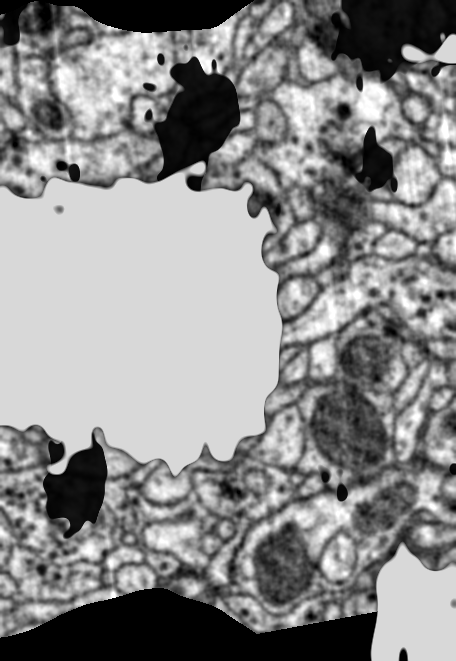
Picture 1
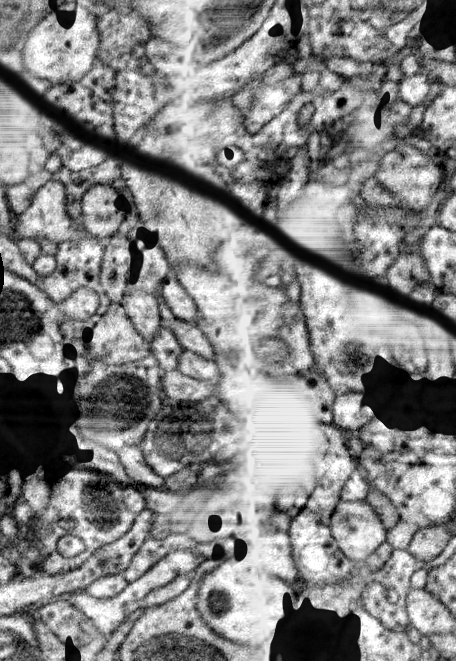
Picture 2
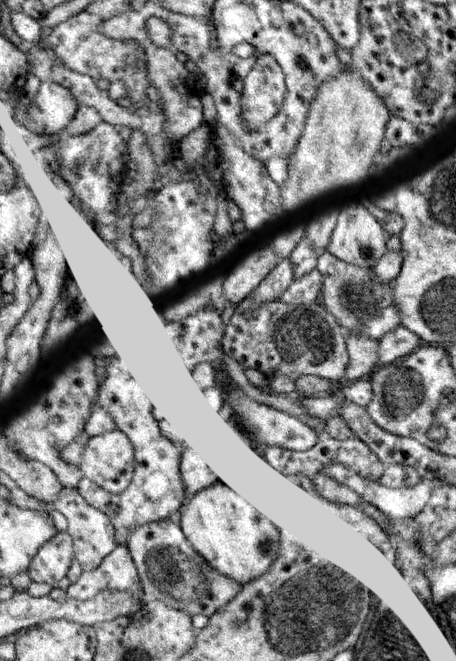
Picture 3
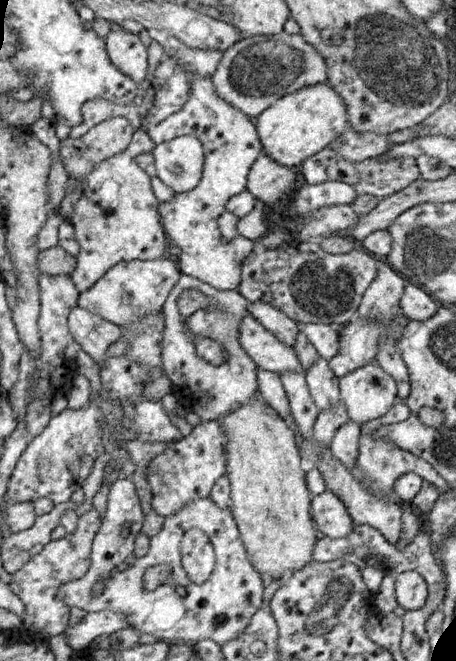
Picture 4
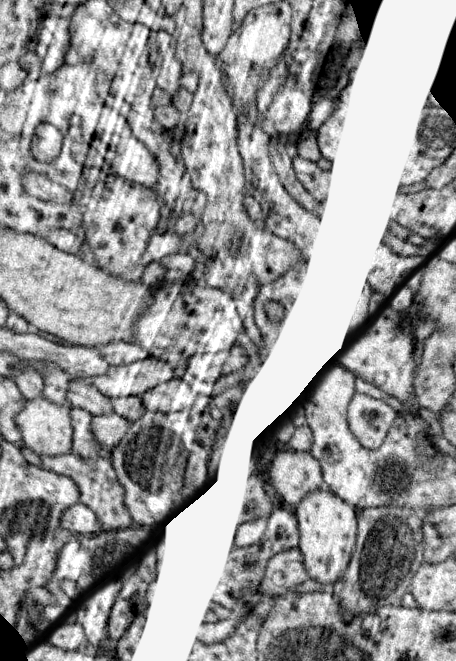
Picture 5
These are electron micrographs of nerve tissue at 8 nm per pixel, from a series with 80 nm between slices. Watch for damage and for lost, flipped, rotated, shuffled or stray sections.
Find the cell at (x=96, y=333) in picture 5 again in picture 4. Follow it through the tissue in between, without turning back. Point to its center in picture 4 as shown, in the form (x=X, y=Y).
(x=270, y=499)

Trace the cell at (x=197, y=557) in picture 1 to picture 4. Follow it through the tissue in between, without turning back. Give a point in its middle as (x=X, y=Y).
(x=386, y=516)

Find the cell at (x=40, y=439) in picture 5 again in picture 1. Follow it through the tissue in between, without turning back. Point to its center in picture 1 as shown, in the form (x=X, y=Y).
(x=283, y=447)

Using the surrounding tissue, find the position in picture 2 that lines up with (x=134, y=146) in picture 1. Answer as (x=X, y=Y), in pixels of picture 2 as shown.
(x=416, y=290)

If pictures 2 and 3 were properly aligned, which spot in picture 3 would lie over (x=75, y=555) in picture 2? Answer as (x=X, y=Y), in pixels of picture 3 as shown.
(x=433, y=440)

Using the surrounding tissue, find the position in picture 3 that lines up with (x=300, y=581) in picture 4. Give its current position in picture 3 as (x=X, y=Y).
(x=376, y=89)

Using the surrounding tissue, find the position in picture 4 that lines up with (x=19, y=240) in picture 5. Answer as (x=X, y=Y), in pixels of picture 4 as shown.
(x=251, y=537)

